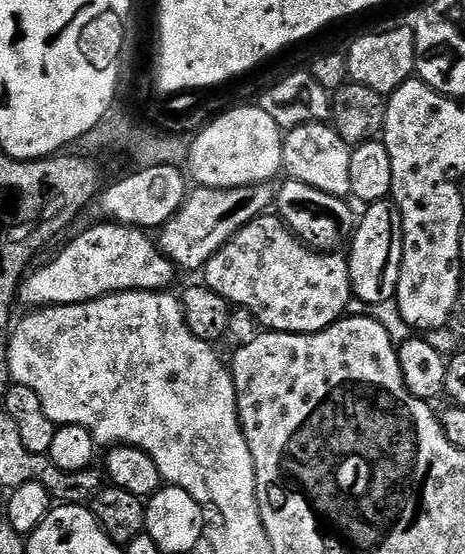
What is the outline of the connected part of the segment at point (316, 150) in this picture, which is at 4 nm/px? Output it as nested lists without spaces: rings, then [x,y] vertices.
[[[318,119],[297,125],[286,130],[283,139],[283,169],[294,180],[317,191],[327,192],[333,197],[346,198],[352,192],[350,179],[350,157],[352,146],[339,137],[339,133],[330,124],[322,125]]]

